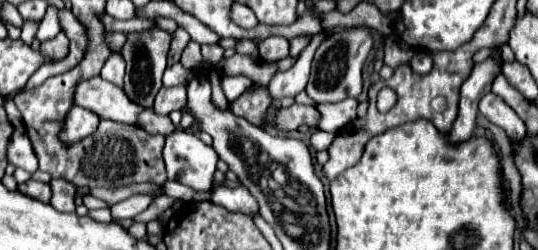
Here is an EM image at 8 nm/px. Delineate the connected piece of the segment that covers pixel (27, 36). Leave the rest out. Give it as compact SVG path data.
M33 20L24 21L20 38L25 44L27 45L32 44L34 36L38 30L39 26L38 24L39 24L38 22L34 22Z

